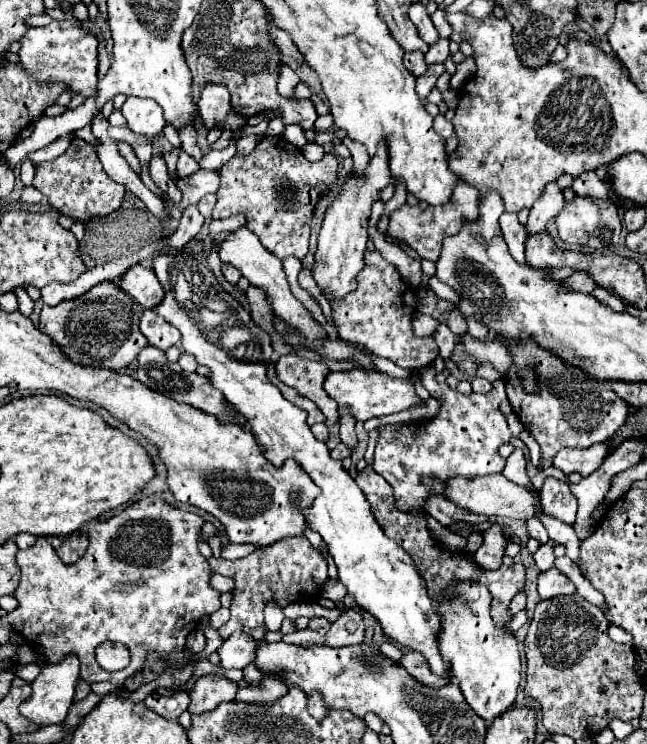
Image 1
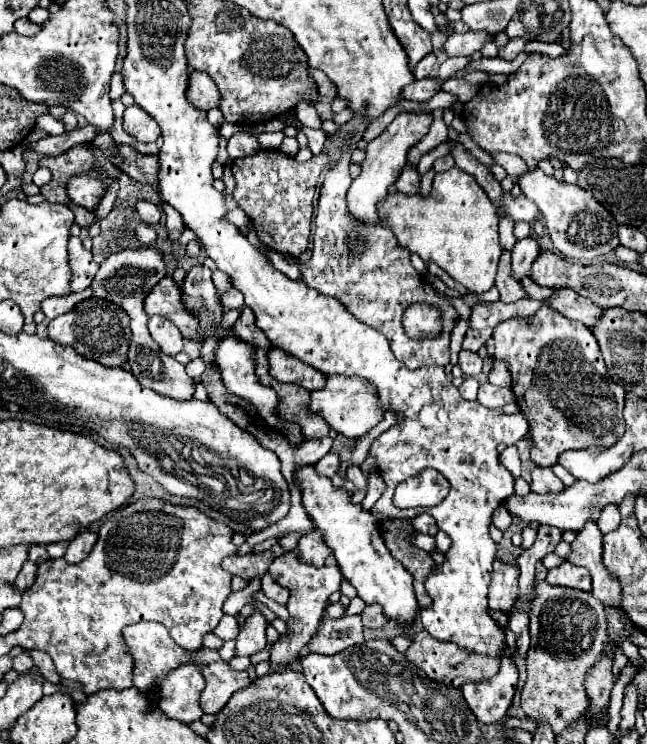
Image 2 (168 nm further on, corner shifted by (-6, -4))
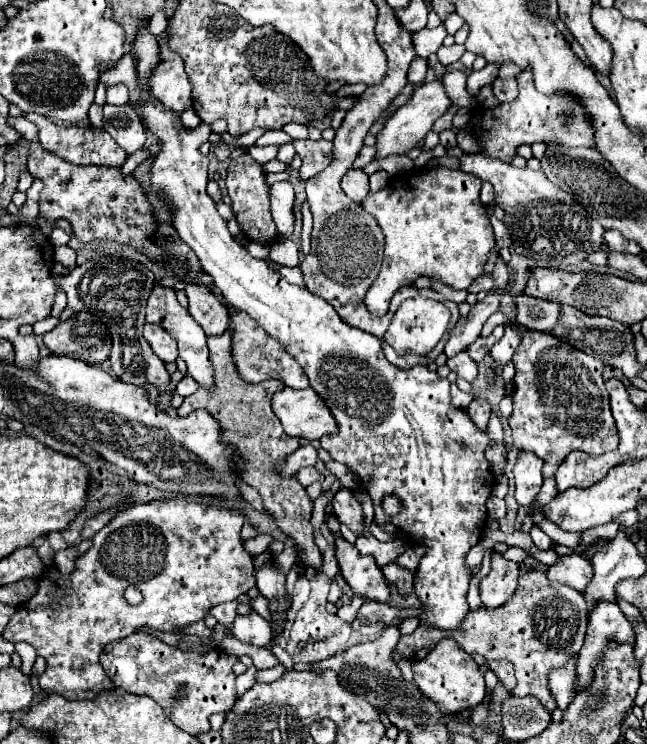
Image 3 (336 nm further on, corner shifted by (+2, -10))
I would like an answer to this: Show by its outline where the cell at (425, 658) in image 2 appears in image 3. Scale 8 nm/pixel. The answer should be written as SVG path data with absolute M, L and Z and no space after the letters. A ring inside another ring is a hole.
M540 568L540 570L532 570L524 576L520 576L518 588L516 588L514 596L508 600L508 604L504 604L500 608L480 608L480 610L468 612L468 616L464 618L460 628L454 630L454 632L446 632L446 630L440 630L440 628L418 626L410 636L402 636L398 640L396 654L400 654L410 664L414 664L414 662L422 660L424 656L428 656L428 652L440 640L454 638L464 652L482 654L486 660L500 660L500 658L510 660L516 668L517 680L516 687L511 695L518 698L536 696L540 700L540 704L544 706L544 710L552 712L552 710L556 710L556 698L552 696L552 692L548 688L548 672L552 672L552 668L558 668L560 664L564 664L564 660L568 660L568 656L576 656L582 650L584 638L586 638L586 628L588 628L588 604L586 604L584 596L578 590L570 588L570 586L564 586L560 582L550 582L546 578L544 568Z

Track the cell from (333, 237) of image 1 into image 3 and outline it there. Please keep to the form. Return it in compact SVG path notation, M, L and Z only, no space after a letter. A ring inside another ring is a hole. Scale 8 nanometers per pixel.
M426 82L426 84L418 86L414 90L412 98L404 106L400 106L392 114L392 118L386 120L382 130L378 132L378 136L376 136L376 160L388 158L392 154L402 156L402 154L408 154L410 150L414 150L426 138L426 134L432 130L432 124L448 110L448 106L450 106L450 100L444 94L442 82Z

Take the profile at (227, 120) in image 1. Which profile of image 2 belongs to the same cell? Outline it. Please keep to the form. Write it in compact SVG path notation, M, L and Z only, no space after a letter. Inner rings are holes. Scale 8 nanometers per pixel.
M192 70L188 74L186 96L192 106L202 108L202 110L214 108L216 102L220 100L220 92L216 90L216 84L212 82L212 78L208 78L208 74L196 72L196 70Z

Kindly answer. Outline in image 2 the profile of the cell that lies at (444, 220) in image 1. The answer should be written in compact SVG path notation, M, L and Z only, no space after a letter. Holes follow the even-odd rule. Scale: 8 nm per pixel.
M460 168L438 172L428 196L388 194L378 202L378 216L390 224L402 248L418 254L426 264L438 264L468 290L482 294L494 286L496 266L502 254L498 242L498 212L472 174Z

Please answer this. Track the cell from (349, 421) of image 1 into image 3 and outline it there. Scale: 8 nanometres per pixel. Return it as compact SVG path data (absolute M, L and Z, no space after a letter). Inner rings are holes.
M340 490L334 496L332 506L334 506L334 514L340 518L340 522L350 526L350 530L354 534L362 534L364 532L362 508L360 508L360 502L354 498L352 490Z

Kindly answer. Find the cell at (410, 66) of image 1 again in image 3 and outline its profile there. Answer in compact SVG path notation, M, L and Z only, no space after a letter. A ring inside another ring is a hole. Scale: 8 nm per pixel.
M416 58L408 70L408 82L410 84L422 84L428 72L428 60L426 58Z

